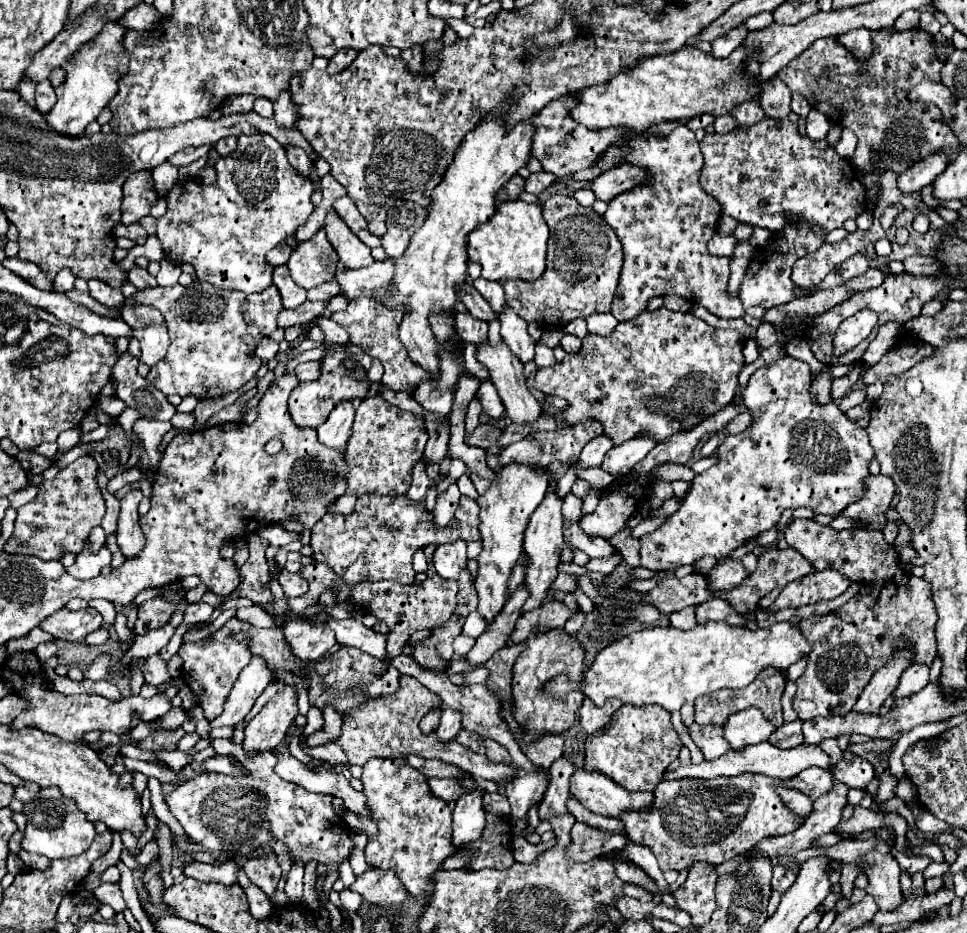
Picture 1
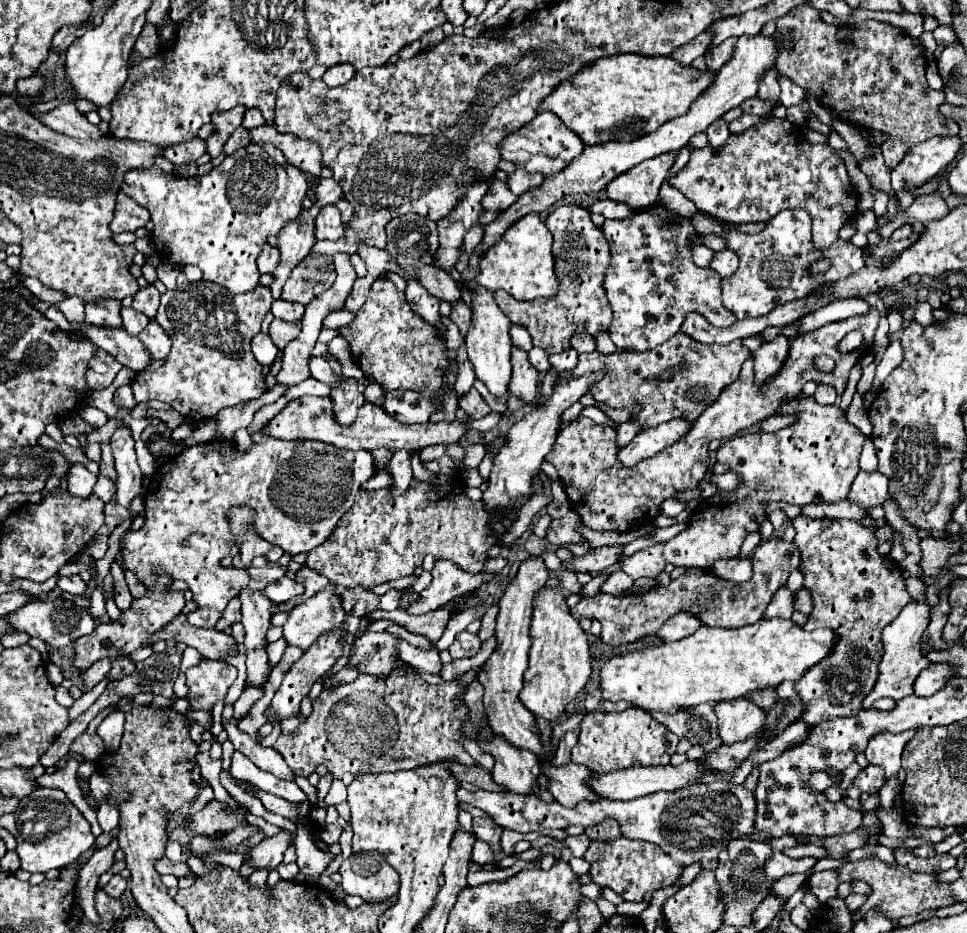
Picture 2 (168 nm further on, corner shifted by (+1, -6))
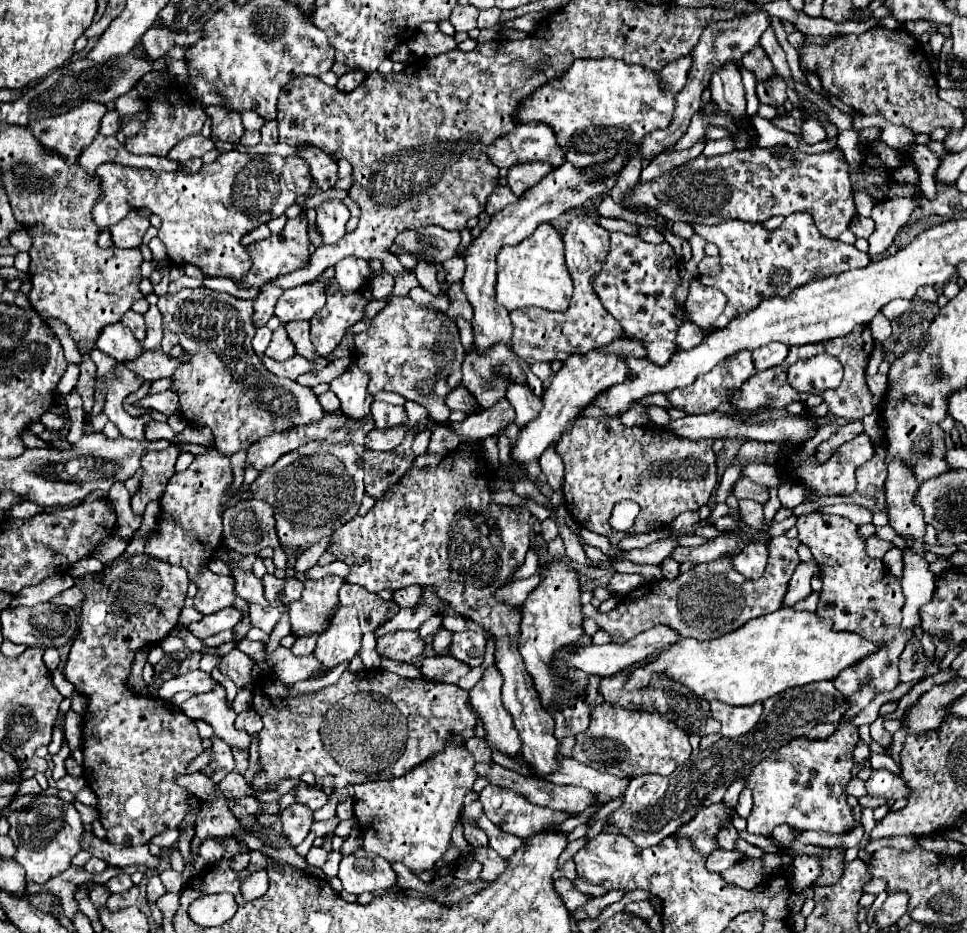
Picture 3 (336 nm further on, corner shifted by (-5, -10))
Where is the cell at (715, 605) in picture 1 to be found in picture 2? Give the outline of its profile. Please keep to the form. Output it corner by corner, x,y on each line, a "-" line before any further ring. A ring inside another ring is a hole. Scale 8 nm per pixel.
681,612
681,614
675,614
673,618
669,618
665,622
665,626
659,628
655,638
659,642
675,642
675,640
681,640
685,636
691,636
699,626
701,626
701,622
693,614

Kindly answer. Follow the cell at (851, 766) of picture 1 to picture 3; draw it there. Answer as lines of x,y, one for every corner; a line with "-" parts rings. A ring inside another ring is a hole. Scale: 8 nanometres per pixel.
873,770
865,786
867,786
867,794
871,796
883,796
883,798
893,798
893,800
907,796
907,786
903,778
895,776
889,770

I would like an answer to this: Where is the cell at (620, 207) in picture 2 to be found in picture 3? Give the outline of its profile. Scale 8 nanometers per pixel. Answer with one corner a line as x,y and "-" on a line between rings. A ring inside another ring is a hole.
639,226
639,238
641,240
645,240
645,242
663,242
663,234
661,232
657,232
655,228
645,228
645,226

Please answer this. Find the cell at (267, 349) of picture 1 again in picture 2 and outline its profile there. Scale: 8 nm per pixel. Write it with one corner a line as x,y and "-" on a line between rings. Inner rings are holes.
259,332
253,340
251,340
251,352
253,352
253,356
257,358
257,362
261,364
261,366
269,366
269,364
273,364
273,360
275,360
275,356
277,356
277,348
275,348
275,344
271,342
271,338
267,336
267,334
263,334
263,332

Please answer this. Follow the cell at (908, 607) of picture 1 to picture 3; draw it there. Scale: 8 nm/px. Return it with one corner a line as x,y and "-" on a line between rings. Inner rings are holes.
813,512
797,518
797,530
801,544
813,552
823,580
817,616
833,620
833,630
857,632
879,646
873,654
867,654
861,662
841,670
841,674
833,678
833,686
851,704
843,720
853,720
879,692
893,692
899,684
899,656
913,636
913,632
901,630
901,608
905,604
901,582
889,572
883,560
867,554
867,538
859,534
859,528
849,518

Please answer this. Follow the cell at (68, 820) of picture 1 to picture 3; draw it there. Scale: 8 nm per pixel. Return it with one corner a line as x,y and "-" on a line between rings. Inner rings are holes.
41,796
29,806
9,814
9,838
17,846
15,860
25,868
27,882
43,884
45,880
65,872
71,860
81,852
81,840
85,834
83,820
71,802
63,802
57,796

